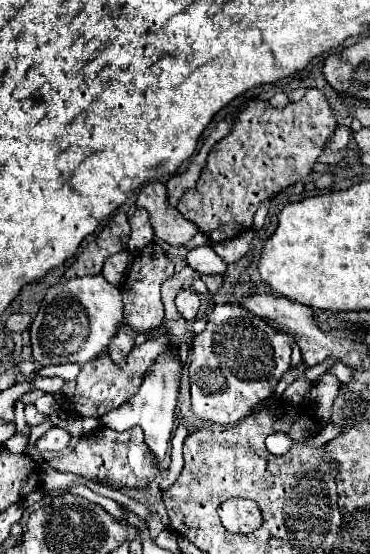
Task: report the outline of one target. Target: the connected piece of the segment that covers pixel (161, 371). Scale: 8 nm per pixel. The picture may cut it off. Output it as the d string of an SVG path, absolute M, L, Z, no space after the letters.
M168 349L166 353L162 353L156 359L154 367L148 371L140 391L132 399L128 399L128 403L124 403L116 411L110 411L108 415L102 417L102 423L106 427L118 432L128 430L133 426L142 427L144 435L146 435L146 445L148 445L148 449L152 451L152 455L156 457L158 463L166 457L168 445L170 445L170 437L172 437L174 409L176 409L176 397L178 397L178 385L180 385L178 369L180 369L180 357L174 355Z

